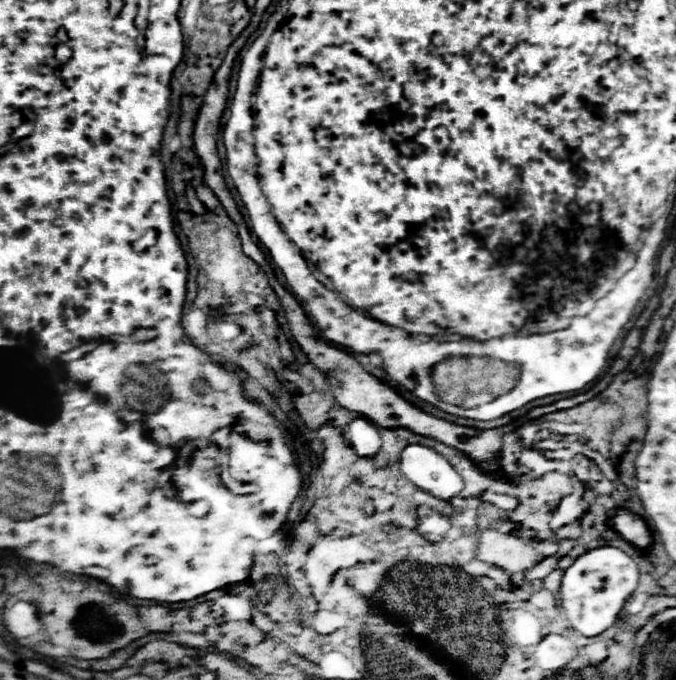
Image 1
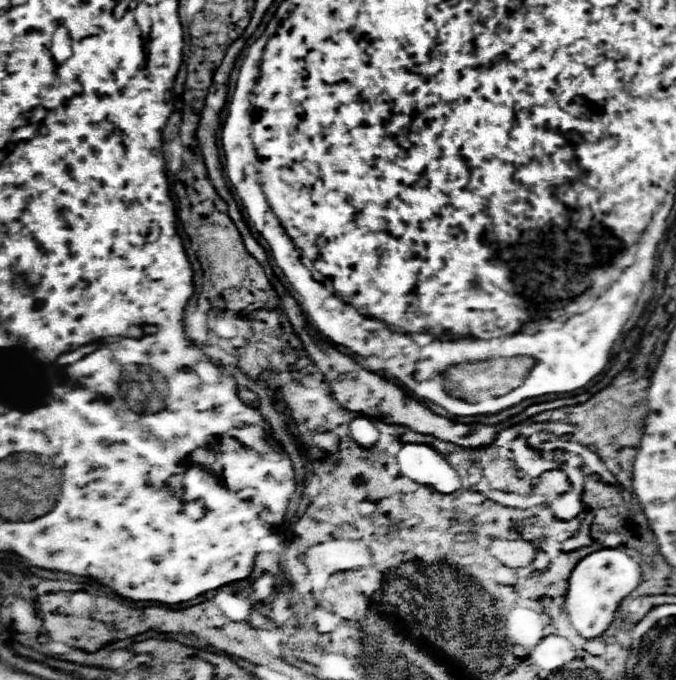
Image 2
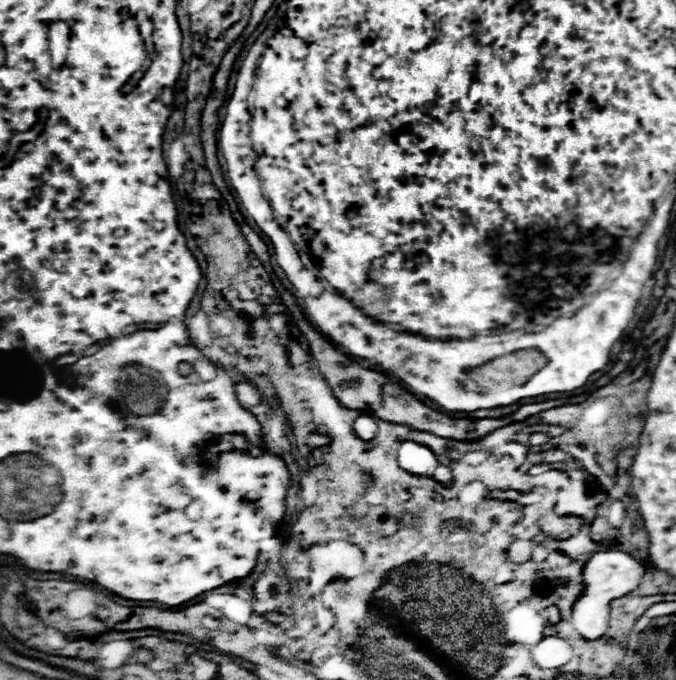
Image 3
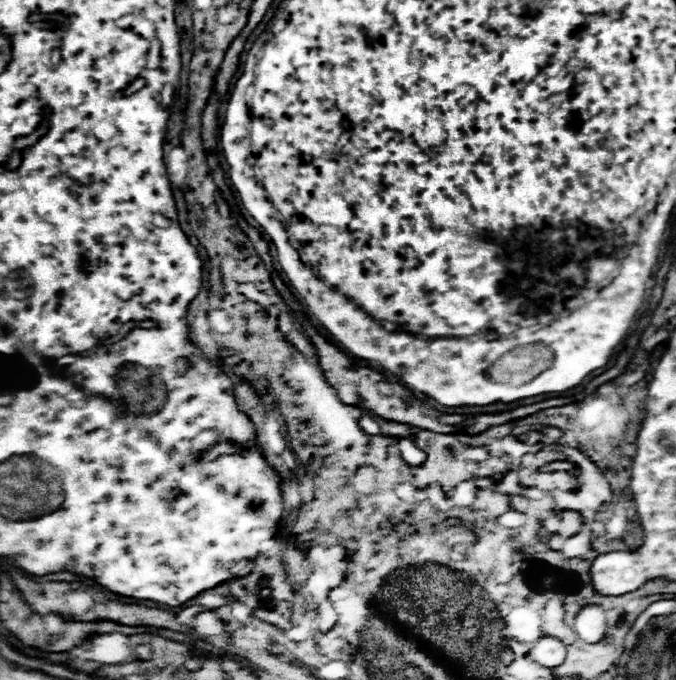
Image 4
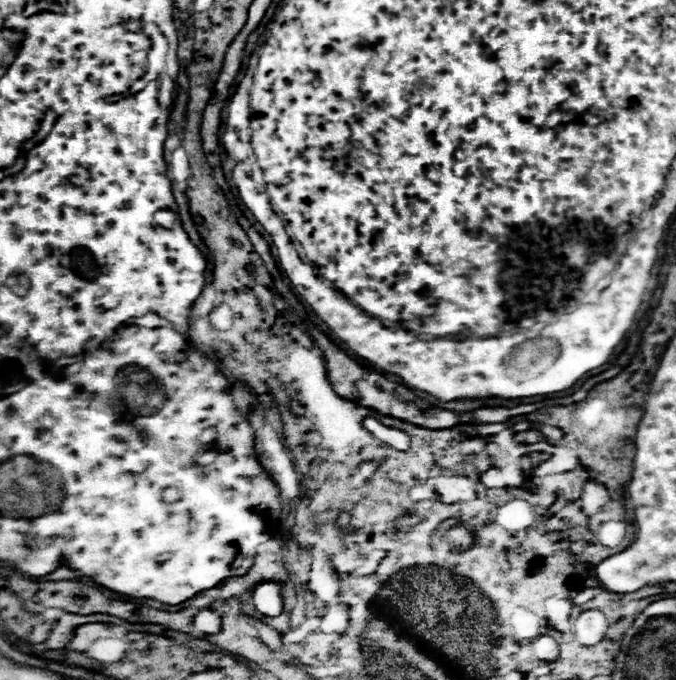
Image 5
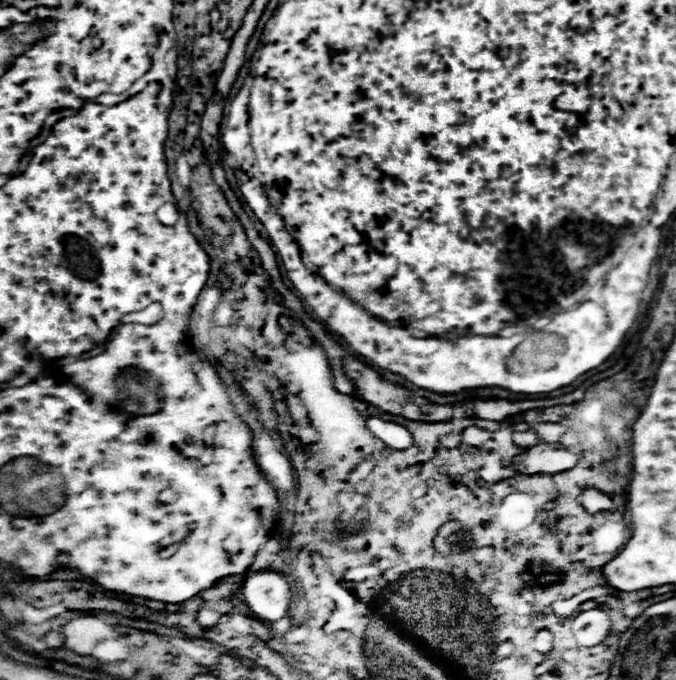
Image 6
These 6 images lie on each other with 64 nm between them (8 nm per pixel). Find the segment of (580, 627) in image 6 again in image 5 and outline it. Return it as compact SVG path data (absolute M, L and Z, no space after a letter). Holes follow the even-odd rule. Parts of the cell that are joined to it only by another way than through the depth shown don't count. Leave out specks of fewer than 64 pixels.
M586 610L578 616L576 638L580 640L580 644L592 646L592 644L598 644L604 638L606 628L604 623L599 623L600 618L603 618L603 615L600 615L596 610Z

